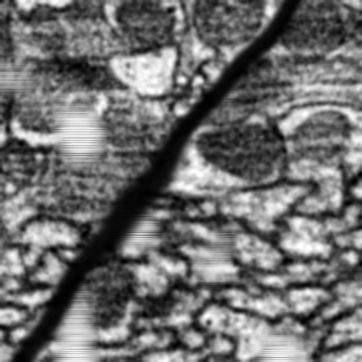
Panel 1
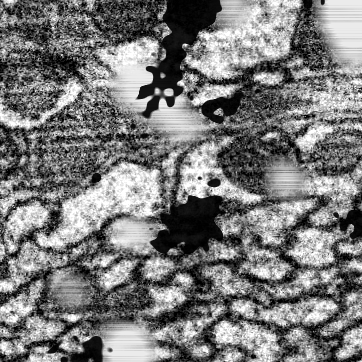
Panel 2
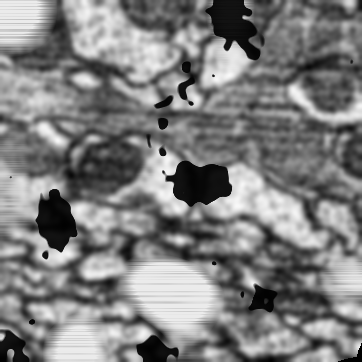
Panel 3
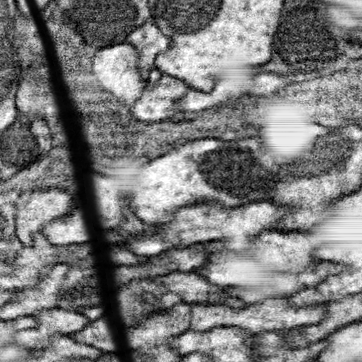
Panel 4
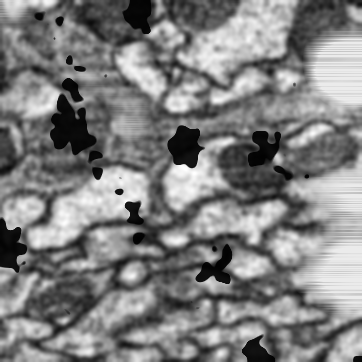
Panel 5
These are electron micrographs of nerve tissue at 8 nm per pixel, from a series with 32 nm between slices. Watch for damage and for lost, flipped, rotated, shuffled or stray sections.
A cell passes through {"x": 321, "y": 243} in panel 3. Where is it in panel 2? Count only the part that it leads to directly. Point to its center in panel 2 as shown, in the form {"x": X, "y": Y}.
{"x": 132, "y": 189}

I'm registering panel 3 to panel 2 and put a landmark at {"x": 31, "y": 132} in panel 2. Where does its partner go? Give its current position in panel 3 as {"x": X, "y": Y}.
{"x": 330, "y": 132}

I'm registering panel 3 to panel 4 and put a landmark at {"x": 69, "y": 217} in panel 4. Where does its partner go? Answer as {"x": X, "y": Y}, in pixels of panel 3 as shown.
{"x": 315, "y": 223}

